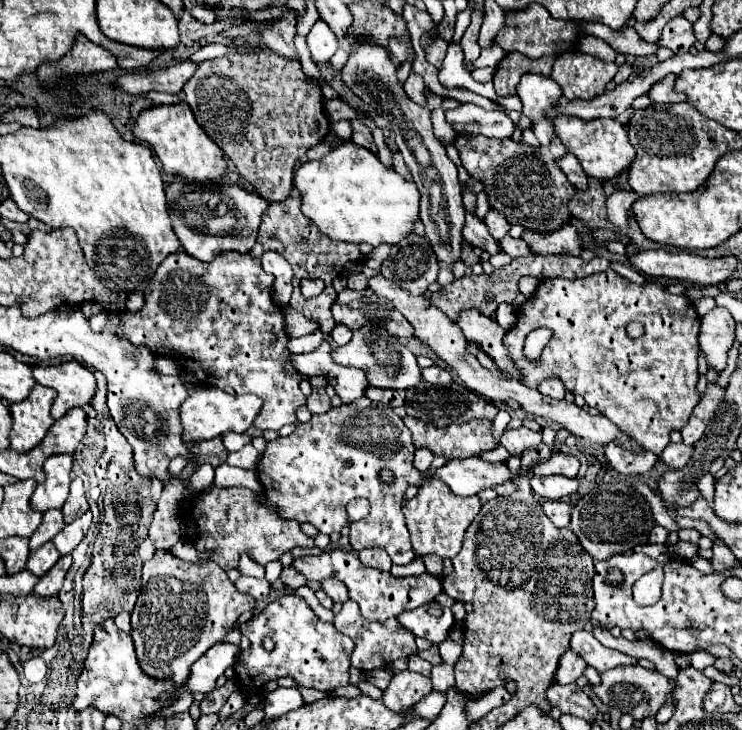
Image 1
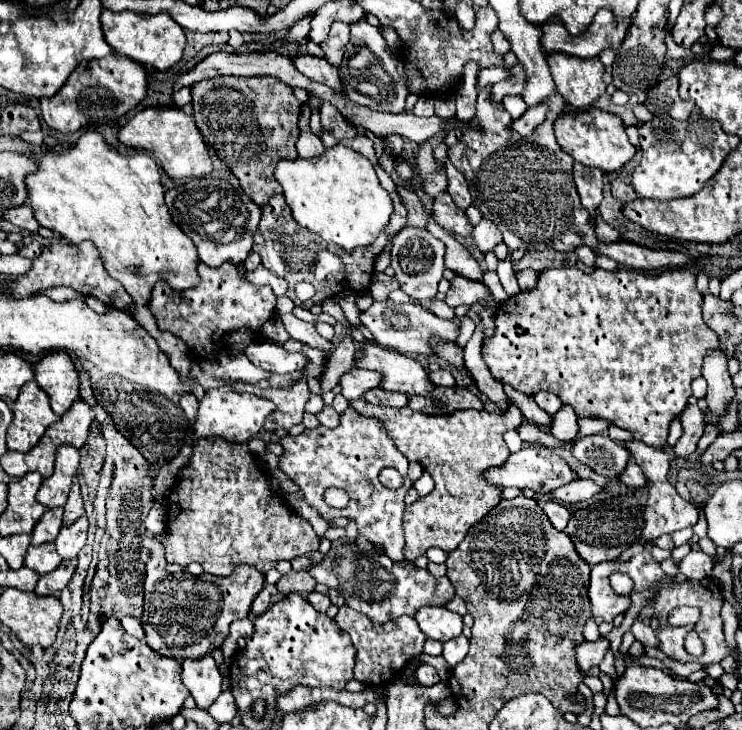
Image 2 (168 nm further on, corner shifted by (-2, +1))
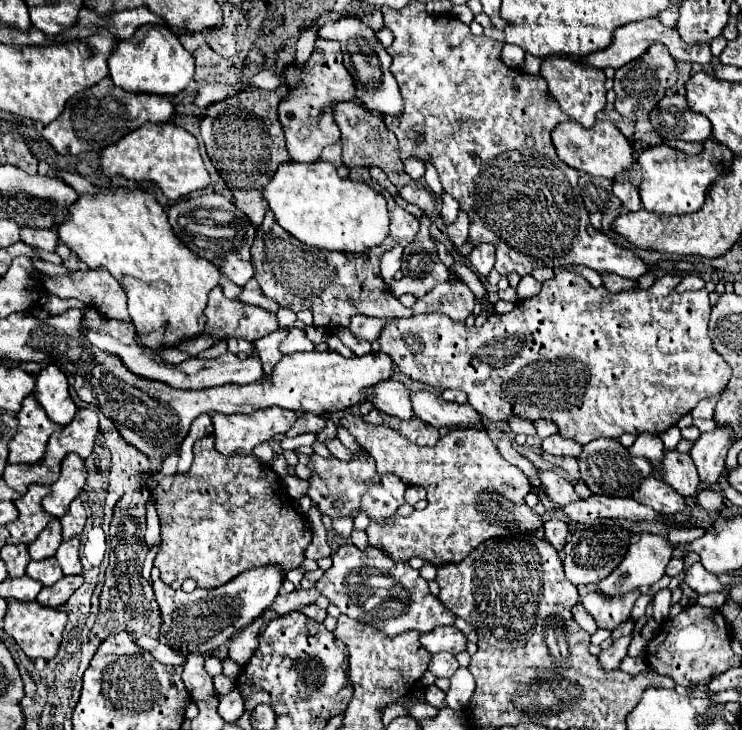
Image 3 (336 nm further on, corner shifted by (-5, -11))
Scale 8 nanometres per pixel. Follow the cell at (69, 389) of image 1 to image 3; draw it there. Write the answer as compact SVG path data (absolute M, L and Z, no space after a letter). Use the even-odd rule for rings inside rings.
M48 364L36 376L34 398L42 404L48 418L56 424L64 426L76 414L76 404L72 402L68 392L68 378L56 364Z

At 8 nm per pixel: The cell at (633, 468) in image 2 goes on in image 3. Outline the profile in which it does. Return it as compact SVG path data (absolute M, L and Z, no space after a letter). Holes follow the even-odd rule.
M646 476L642 480L640 488L634 492L634 500L664 514L676 514L684 508L684 498L674 492L674 488L670 488L666 482L654 476Z

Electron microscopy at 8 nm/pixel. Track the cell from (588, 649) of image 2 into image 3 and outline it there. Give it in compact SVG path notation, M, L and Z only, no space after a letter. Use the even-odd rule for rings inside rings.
M632 636L618 638L618 640L614 640L614 644L612 644L608 650L602 650L602 652L598 654L598 664L600 664L600 668L606 670L606 672L620 668L620 662L622 662L622 658L626 656L626 650L628 650L630 640L632 640Z

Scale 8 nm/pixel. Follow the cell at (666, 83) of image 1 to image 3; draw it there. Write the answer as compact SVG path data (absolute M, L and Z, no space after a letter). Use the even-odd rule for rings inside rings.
M682 94L664 96L650 112L650 122L654 132L666 140L702 142L712 134L708 118L692 112Z

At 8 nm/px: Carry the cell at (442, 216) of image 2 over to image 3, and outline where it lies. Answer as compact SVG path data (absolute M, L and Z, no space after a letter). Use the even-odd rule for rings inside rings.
M348 100L348 102L336 102L334 108L334 120L342 132L342 162L348 168L356 168L356 166L380 166L386 176L390 178L390 182L398 188L400 196L410 202L416 204L424 214L428 212L436 212L438 208L438 200L436 196L420 182L420 180L412 180L402 166L400 160L400 152L398 152L398 144L396 144L396 136L386 128L384 120L372 112L366 112L366 108L362 108L362 104Z

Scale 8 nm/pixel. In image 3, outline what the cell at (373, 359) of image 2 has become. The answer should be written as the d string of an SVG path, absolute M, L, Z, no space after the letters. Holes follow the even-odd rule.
M410 390L410 402L414 416L420 420L440 428L456 428L456 426L468 426L468 428L482 428L480 414L470 408L468 404L454 404L440 398L436 392L430 390Z

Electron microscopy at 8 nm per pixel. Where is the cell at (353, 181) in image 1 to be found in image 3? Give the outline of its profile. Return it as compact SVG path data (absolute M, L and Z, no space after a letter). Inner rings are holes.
M330 162L282 164L268 182L264 198L268 200L278 224L300 242L314 248L360 256L382 244L390 232L386 198L362 180L340 178Z

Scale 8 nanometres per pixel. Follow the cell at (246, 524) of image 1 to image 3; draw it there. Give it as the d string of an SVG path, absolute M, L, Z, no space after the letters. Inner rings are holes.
M206 436L194 444L194 462L186 474L164 476L156 486L154 480L140 480L156 496L156 510L162 526L162 548L154 560L161 579L168 585L194 578L200 588L214 588L230 582L254 566L282 566L286 572L300 568L304 552L312 542L308 522L284 494L280 476L266 468L256 456L222 456L214 448L214 438Z

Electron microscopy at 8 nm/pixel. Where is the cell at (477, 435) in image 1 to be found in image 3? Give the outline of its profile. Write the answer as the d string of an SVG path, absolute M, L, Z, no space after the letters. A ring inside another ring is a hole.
M346 414L340 422L358 440L358 444L364 446L368 454L374 456L378 472L382 474L392 472L400 476L406 484L422 486L428 494L428 506L424 510L414 510L408 518L396 516L394 524L386 524L386 528L378 528L378 524L368 526L366 534L368 534L370 546L382 550L392 562L408 562L414 556L420 556L432 562L434 566L462 562L480 542L488 538L510 536L522 530L534 532L542 528L542 518L534 514L524 502L524 496L532 490L526 474L502 458L502 454L496 450L486 430L458 428L458 430L450 430L434 446L418 446L386 424L364 422L360 414Z

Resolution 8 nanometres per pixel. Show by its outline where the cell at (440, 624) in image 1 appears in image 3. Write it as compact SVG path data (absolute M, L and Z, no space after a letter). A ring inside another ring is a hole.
M442 626L432 632L424 632L420 634L420 642L432 654L450 652L456 656L466 650L466 636L456 626Z

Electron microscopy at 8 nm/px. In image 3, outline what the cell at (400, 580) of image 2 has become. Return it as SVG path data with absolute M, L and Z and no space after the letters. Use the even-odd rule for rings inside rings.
M354 544L340 546L332 560L332 568L322 574L316 588L336 604L342 614L356 618L362 624L374 624L388 636L396 636L404 630L430 632L436 626L454 624L454 612L450 612L438 596L430 594L428 582L410 564L394 564L378 548L370 546L362 552ZM354 576L362 576L364 582L350 582Z

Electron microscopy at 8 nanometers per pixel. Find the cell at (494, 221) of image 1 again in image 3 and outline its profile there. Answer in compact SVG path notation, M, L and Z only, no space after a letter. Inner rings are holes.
M478 244L474 246L474 250L468 254L470 264L476 268L478 274L488 276L488 272L494 268L494 260L496 260L496 248L494 244Z

